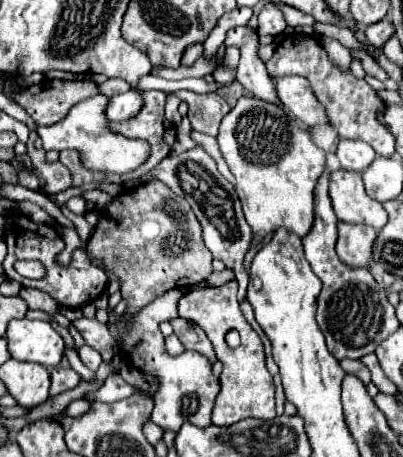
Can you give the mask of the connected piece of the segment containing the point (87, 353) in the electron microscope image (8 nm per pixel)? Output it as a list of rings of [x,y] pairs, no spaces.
[[[87,344],[83,348],[79,348],[79,356],[91,370],[97,370],[97,366],[101,364],[101,354],[95,348],[87,346]]]

